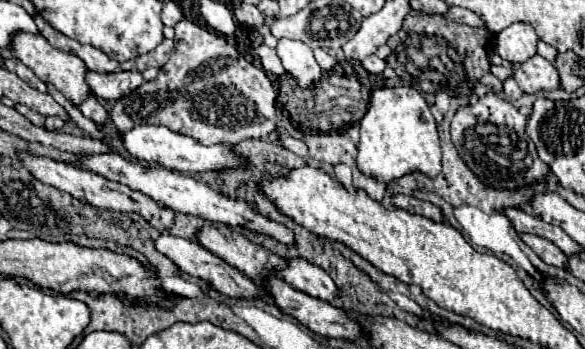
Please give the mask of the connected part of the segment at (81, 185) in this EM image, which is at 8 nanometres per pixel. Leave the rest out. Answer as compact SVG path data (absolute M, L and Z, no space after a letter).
M21 154L21 160L23 164L29 168L29 172L41 180L43 184L49 184L49 186L55 186L75 198L83 198L85 202L89 202L91 206L97 206L97 208L109 208L109 210L121 210L121 212L137 212L139 216L143 216L153 228L157 228L159 232L165 232L165 230L171 230L173 226L173 220L175 220L175 212L167 206L161 206L157 204L153 198L145 196L143 192L137 192L137 190L131 190L129 186L125 184L117 184L113 180L105 180L103 176L97 176L95 172L85 172L73 164L67 164L67 162L55 162L51 158L39 158L39 156L31 156L31 154Z

